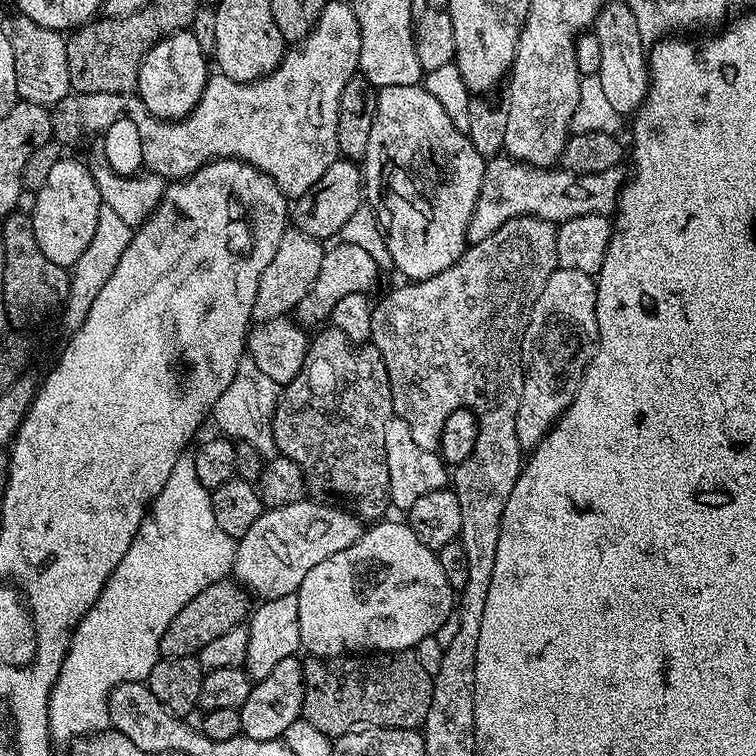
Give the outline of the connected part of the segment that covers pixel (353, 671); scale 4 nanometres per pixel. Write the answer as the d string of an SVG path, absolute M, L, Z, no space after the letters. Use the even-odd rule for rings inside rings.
M415 651L379 654L345 654L342 656L309 655L304 665L303 719L322 730L329 738L354 732L357 728L415 728L424 723L432 701L432 676L422 670Z

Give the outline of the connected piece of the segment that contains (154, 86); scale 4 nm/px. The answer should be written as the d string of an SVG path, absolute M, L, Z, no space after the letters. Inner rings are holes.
M191 30L169 32L158 41L146 54L138 70L136 92L140 101L154 114L163 120L178 121L188 116L202 98L202 90L210 75L209 57L198 46Z

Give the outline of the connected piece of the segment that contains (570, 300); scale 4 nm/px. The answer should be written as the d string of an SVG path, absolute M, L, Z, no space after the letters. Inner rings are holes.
M556 267L550 278L546 278L546 286L542 294L538 294L538 302L534 302L521 342L523 376L517 414L517 438L521 449L531 450L539 446L544 435L570 406L570 402L574 402L574 394L578 394L578 386L582 386L582 378L594 358L596 343L599 341L595 279L582 270Z

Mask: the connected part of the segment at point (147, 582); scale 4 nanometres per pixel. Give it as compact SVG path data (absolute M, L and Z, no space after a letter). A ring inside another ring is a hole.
M180 456L178 462L174 462L174 470L170 470L170 478L166 478L166 486L162 486L148 515L141 522L130 550L126 550L122 562L118 562L114 574L110 574L102 594L76 627L76 635L72 637L72 644L68 647L48 703L48 729L53 737L87 738L105 731L111 725L108 695L122 682L147 681L150 670L154 670L162 658L160 643L162 634L166 634L166 626L174 622L174 614L178 614L178 610L182 610L190 598L202 594L208 584L225 579L232 572L236 545L234 537L226 534L226 530L214 522L212 493L209 488L202 486L192 456Z

